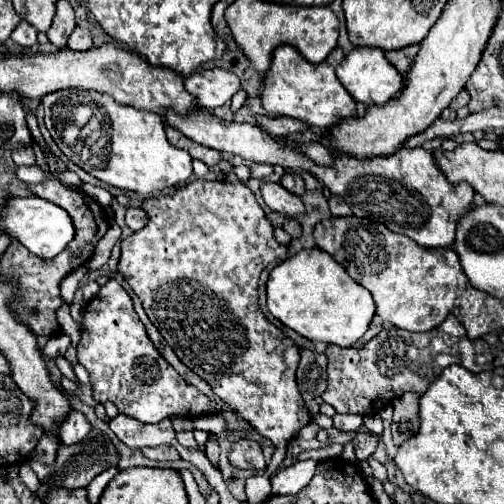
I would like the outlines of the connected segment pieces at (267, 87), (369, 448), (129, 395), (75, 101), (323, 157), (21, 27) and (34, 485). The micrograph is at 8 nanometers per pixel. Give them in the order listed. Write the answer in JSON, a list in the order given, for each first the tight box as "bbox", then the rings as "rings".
[{"bbox":[262,46,356,128],"rings":[[[278,46],[272,54],[272,62],[268,72],[264,74],[264,90],[262,90],[262,106],[272,116],[290,116],[296,120],[304,120],[312,126],[330,128],[336,126],[340,120],[356,116],[356,100],[346,92],[346,88],[336,80],[334,68],[342,62],[344,52],[336,46],[330,56],[320,62],[312,64],[300,56],[300,52],[292,46]]]},{"bbox":[356,434,378,460],"rings":[[[362,434],[358,444],[360,444],[360,446],[356,446],[356,454],[358,454],[358,458],[360,458],[360,460],[368,460],[368,458],[374,454],[374,448],[376,448],[378,440],[376,440],[374,434]]]},{"bbox":[78,280,218,424],"rings":[[[108,280],[108,284],[100,288],[98,296],[86,302],[78,362],[90,374],[94,400],[100,404],[114,402],[122,414],[138,422],[156,424],[172,416],[196,418],[218,412],[218,406],[188,384],[154,348],[144,324],[134,312],[128,292],[116,280]]]},{"bbox":[42,90,192,194],"rings":[[[58,90],[42,98],[44,122],[58,148],[94,178],[138,194],[184,184],[192,176],[192,158],[166,140],[160,114],[116,104],[96,90]]]},{"bbox":[300,142,333,166],"rings":[[[312,142],[306,145],[301,144],[300,148],[303,153],[318,164],[325,166],[331,166],[333,164],[333,155],[331,152],[318,142]]]},{"bbox":[10,20,38,48],"rings":[[[22,20],[18,26],[16,26],[16,30],[12,32],[12,36],[10,36],[16,44],[20,44],[20,46],[24,46],[24,48],[30,48],[30,46],[34,46],[38,40],[36,40],[36,28],[30,24],[30,22],[26,22],[26,20]]]},{"bbox":[19,463,40,493],"rings":[[[23,463],[20,465],[19,477],[23,481],[23,483],[33,492],[35,493],[39,486],[40,480],[36,476],[35,472],[30,468],[28,463]]]}]

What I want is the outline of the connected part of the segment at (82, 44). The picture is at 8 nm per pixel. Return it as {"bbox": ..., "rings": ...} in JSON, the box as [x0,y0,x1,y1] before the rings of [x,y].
{"bbox":[68,28,92,50],"rings":[[[76,28],[70,34],[70,40],[68,40],[70,50],[90,50],[90,46],[92,46],[92,36],[86,28]]]}

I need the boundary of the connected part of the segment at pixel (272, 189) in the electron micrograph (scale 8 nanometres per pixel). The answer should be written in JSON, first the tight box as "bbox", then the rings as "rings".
{"bbox":[260,182,304,216],"rings":[[[262,182],[260,184],[260,192],[262,192],[262,198],[264,202],[278,214],[282,216],[298,216],[304,212],[304,204],[300,200],[300,196],[288,192],[282,184],[276,184],[276,182]]]}

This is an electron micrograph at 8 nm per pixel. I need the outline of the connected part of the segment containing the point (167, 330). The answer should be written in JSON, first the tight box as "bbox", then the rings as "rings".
{"bbox":[118,180,310,478],"rings":[[[194,180],[174,196],[144,200],[140,208],[146,212],[148,222],[142,230],[122,240],[118,272],[142,300],[150,322],[158,328],[176,356],[206,380],[214,394],[226,402],[238,418],[274,444],[272,462],[263,474],[270,478],[286,456],[288,440],[310,422],[308,408],[296,386],[300,348],[288,340],[280,328],[270,324],[258,306],[260,274],[270,262],[286,258],[288,246],[276,242],[272,222],[258,206],[250,188],[242,182]]]}

